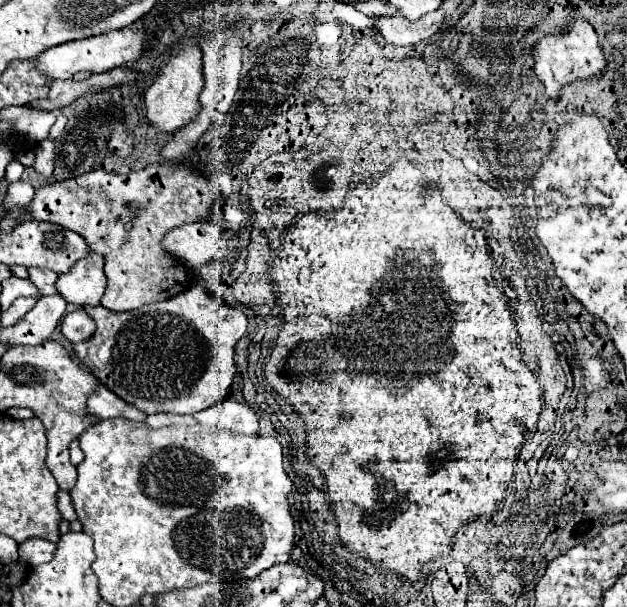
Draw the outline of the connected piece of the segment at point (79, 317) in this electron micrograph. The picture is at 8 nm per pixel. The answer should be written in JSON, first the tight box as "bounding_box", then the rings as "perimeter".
{"bounding_box":[61,309,95,343],"perimeter":[[[77,309],[77,311],[71,311],[63,317],[61,331],[71,343],[87,341],[95,333],[95,321],[83,309]]]}

